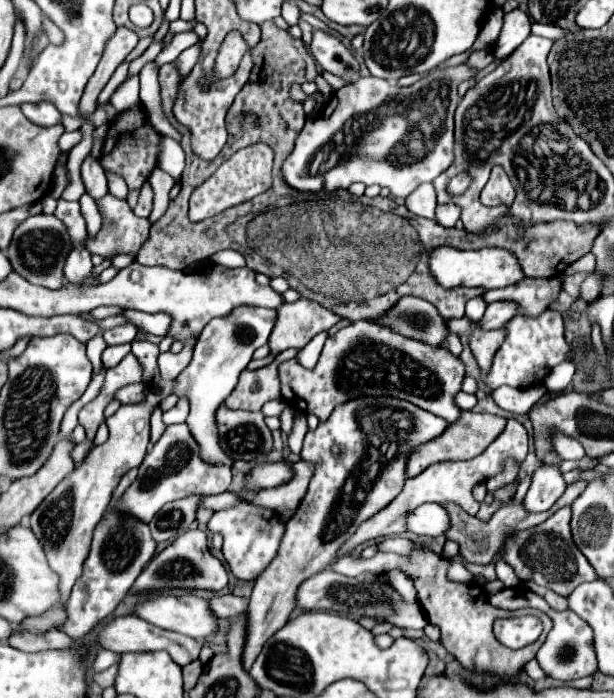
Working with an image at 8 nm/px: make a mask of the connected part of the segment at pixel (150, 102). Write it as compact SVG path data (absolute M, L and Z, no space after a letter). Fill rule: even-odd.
M148 62L142 72L140 72L140 100L148 112L148 120L152 122L152 126L164 134L176 140L176 134L180 134L178 130L174 130L170 126L170 122L166 120L162 106L160 106L160 92L158 92L158 70L154 66L154 62Z

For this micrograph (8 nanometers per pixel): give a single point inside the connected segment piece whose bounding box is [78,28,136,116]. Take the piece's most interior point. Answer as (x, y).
(119, 47)

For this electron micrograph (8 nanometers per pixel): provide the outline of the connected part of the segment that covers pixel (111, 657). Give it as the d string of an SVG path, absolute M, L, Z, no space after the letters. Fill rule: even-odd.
M98 650L96 658L92 662L92 668L94 668L94 672L102 672L102 670L110 668L112 664L118 664L118 660L120 660L118 654L110 654L108 650Z

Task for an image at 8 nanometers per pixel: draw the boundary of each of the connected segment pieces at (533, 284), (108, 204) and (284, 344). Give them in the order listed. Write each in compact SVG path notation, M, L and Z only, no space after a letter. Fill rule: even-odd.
M522 278L520 282L498 288L498 290L486 290L484 300L496 302L514 302L518 306L518 314L526 318L536 318L544 310L548 310L560 294L560 278Z
M112 194L96 200L96 204L102 214L102 228L94 238L86 236L84 248L90 250L90 254L100 254L104 258L114 252L136 254L148 238L150 222L146 218L138 218L126 200Z
M298 300L278 308L278 322L268 340L270 352L280 354L286 348L304 348L318 332L330 330L342 318L314 300Z

